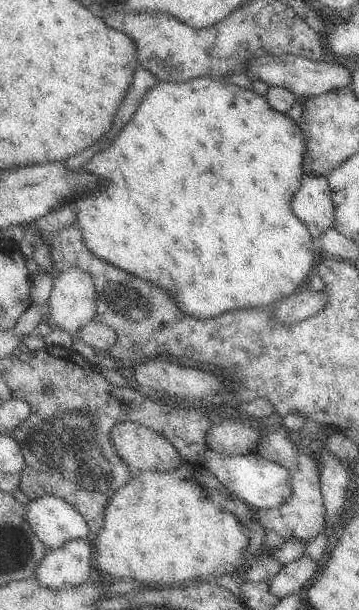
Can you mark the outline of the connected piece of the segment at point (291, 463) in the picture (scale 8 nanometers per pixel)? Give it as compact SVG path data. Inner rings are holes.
M283 429L267 431L258 451L269 457L269 459L282 463L283 467L287 467L291 471L291 479L293 479L291 499L283 507L275 508L275 511L263 511L261 508L258 508L258 511L256 511L257 507L252 506L247 500L243 501L243 498L235 500L233 497L223 501L224 507L229 511L233 511L243 521L243 524L259 521L263 523L262 527L265 527L265 531L267 531L264 548L262 549L263 553L272 553L275 549L280 549L289 537L295 537L301 543L309 544L326 525L325 505L320 489L319 459L317 457L313 459L307 451L303 452L302 449L300 450L294 444L290 432Z

